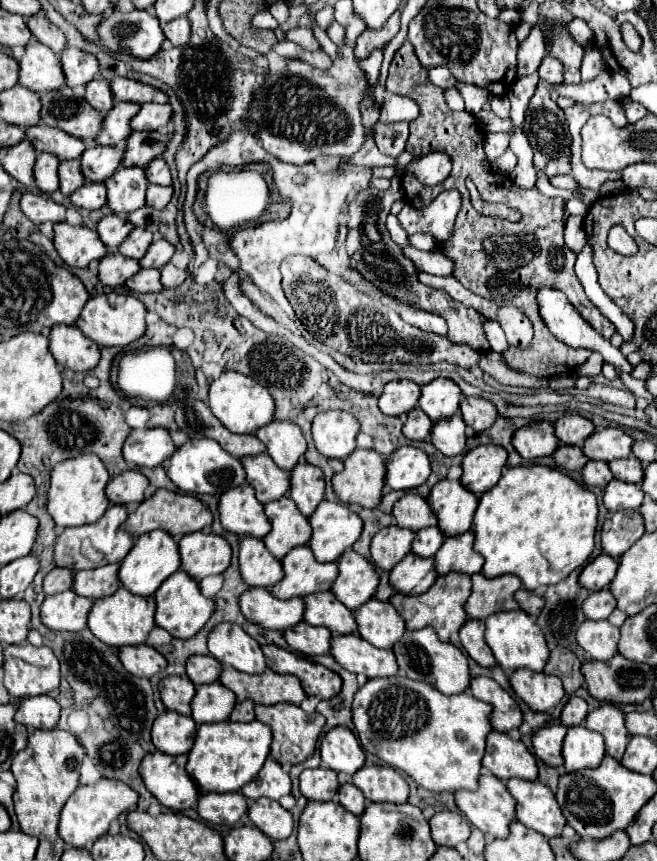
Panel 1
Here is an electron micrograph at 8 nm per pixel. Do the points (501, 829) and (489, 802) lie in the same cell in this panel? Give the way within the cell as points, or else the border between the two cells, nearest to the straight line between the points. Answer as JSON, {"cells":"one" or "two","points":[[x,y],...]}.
{"cells":"one","points":[[499,827]]}

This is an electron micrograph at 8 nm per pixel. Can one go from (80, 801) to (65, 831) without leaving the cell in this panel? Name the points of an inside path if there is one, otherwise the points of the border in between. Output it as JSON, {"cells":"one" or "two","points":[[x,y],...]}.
{"cells":"one","points":[[76,826]]}

